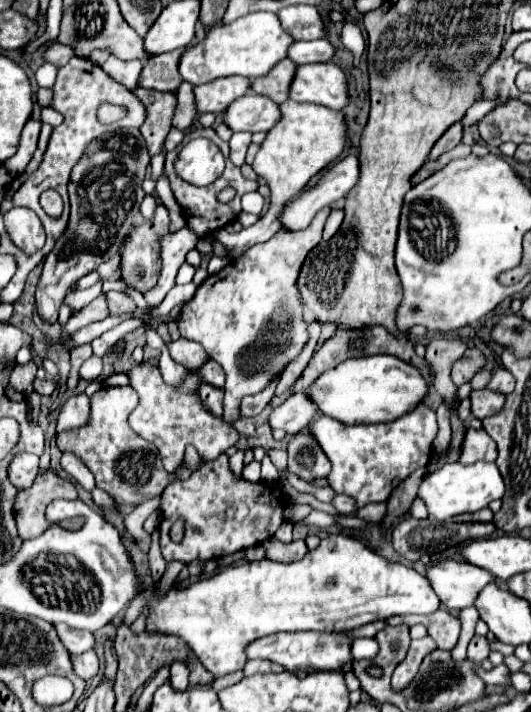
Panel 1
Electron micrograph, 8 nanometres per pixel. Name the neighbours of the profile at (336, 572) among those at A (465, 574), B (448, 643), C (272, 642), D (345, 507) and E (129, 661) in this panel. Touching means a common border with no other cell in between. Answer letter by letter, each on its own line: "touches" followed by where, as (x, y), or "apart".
A: touches (433, 589)
B: touches (433, 612)
C: touches (288, 631)
D: apart
E: touches (187, 645)

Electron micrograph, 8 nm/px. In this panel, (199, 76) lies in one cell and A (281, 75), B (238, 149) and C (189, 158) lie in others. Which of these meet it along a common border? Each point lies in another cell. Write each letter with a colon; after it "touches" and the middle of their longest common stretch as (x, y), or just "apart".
A: touches (270, 69)
B: apart
C: apart

